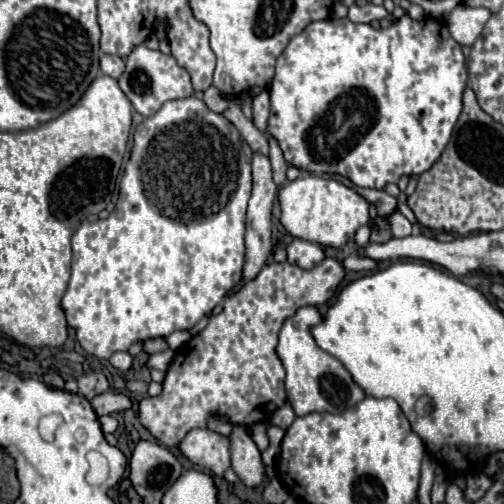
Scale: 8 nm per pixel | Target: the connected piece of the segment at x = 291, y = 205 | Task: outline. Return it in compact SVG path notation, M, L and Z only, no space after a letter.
M304 174L298 176L292 182L286 182L278 192L278 202L282 208L280 222L282 226L294 236L302 240L316 242L320 246L332 246L340 248L346 242L354 240L354 232L358 226L368 224L368 202L364 196L360 196L354 188L332 180L322 178L316 174Z

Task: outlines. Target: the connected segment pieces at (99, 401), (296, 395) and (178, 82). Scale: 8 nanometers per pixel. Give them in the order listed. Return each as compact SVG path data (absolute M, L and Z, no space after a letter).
M109 390L104 394L98 394L94 400L92 400L92 406L96 410L98 416L104 416L104 414L112 414L112 412L122 412L126 408L132 406L131 400L115 390Z
M304 306L298 308L296 314L282 324L278 334L276 354L286 370L286 396L296 416L306 416L310 412L344 412L344 408L352 408L352 404L358 404L366 396L364 390L354 382L350 372L344 368L344 364L316 346L310 328L320 320L322 316L314 306Z
M140 44L130 52L130 56L126 58L124 74L118 78L118 84L136 108L136 112L140 112L142 116L150 116L168 100L188 98L194 92L188 72L176 64L174 56L166 56L160 50L150 50L146 48L146 44Z

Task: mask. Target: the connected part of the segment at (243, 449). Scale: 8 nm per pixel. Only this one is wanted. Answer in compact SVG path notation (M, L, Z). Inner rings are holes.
M234 428L230 434L230 442L232 442L230 446L232 468L238 474L238 478L250 488L260 486L264 478L264 464L260 458L260 450L256 448L248 430Z

